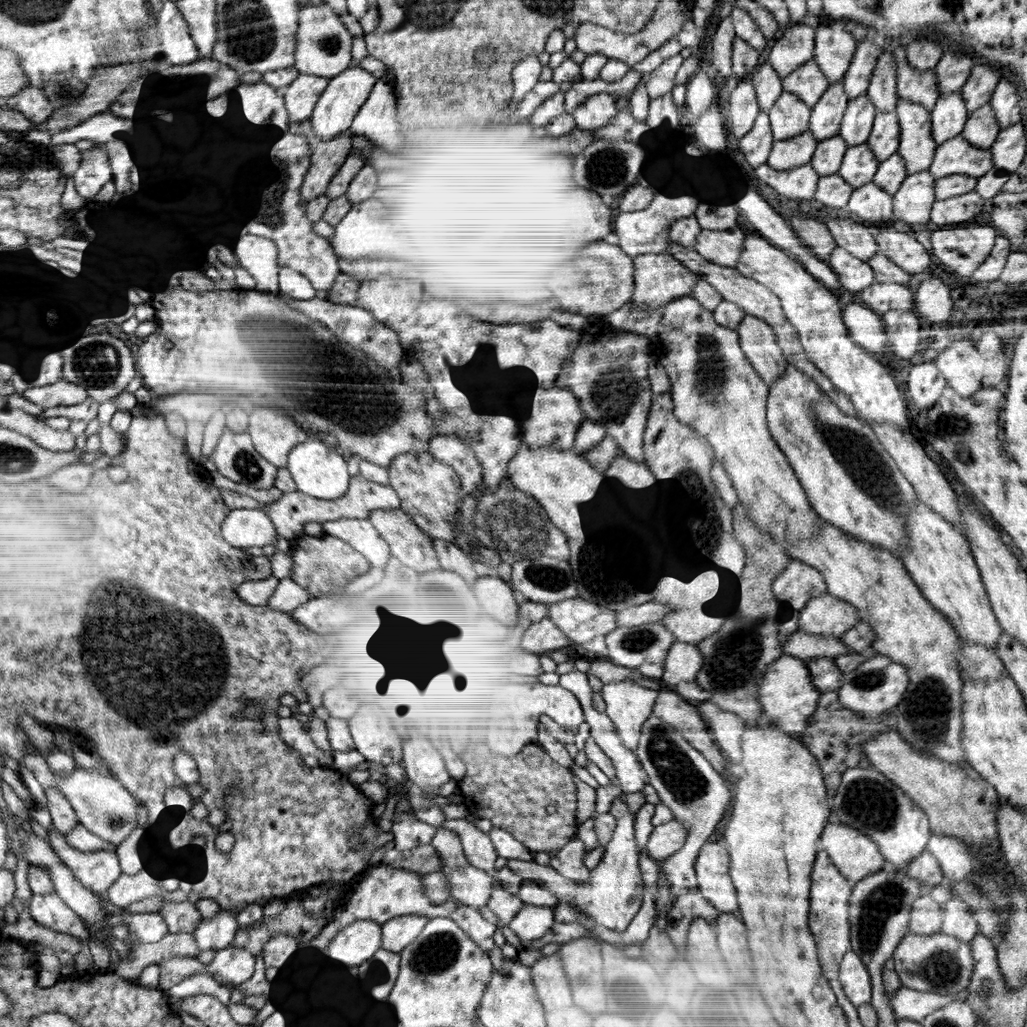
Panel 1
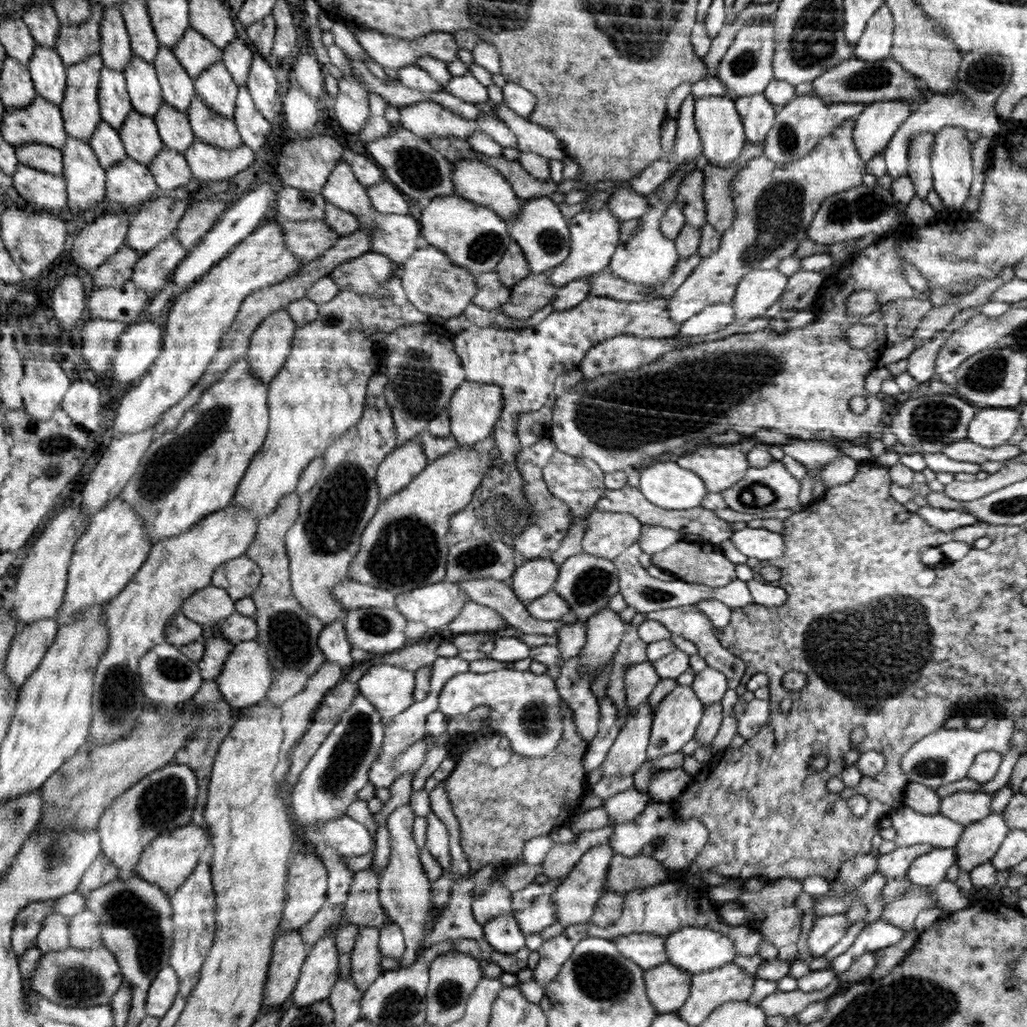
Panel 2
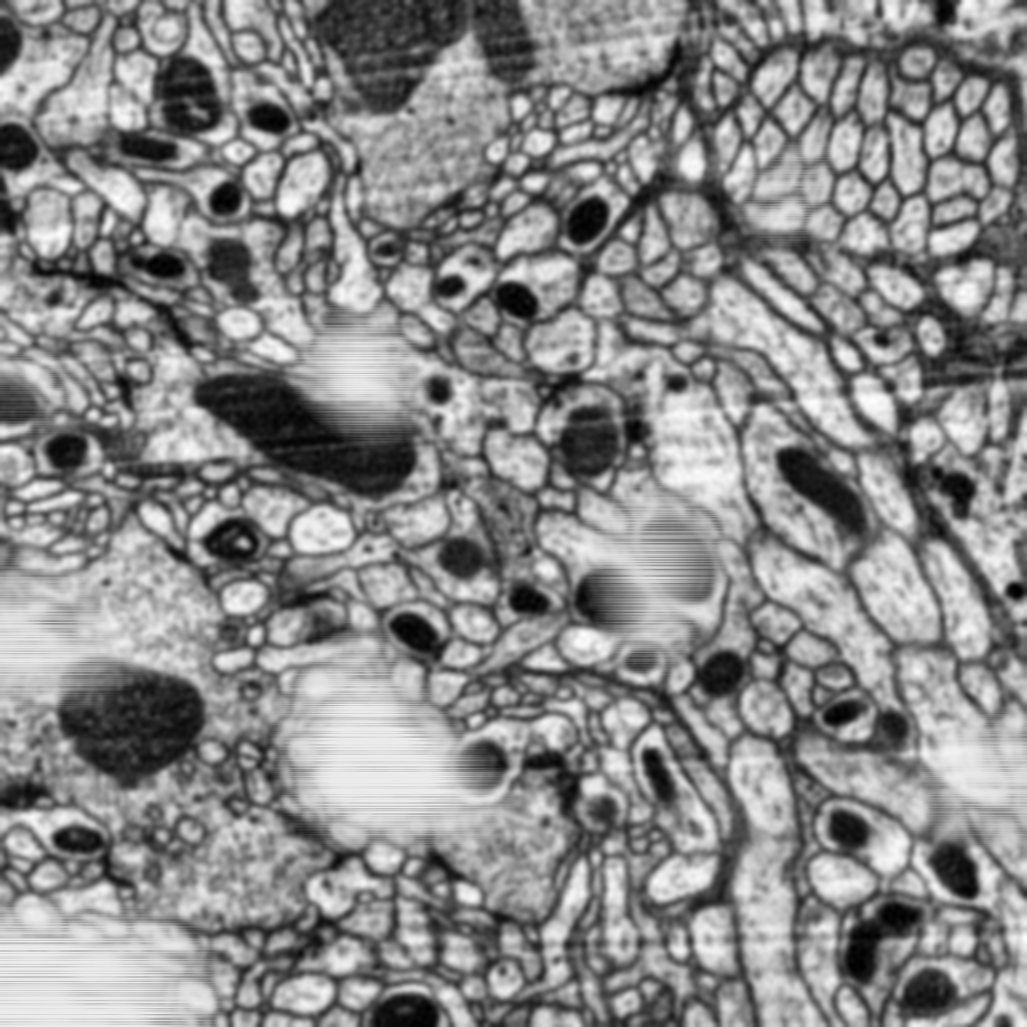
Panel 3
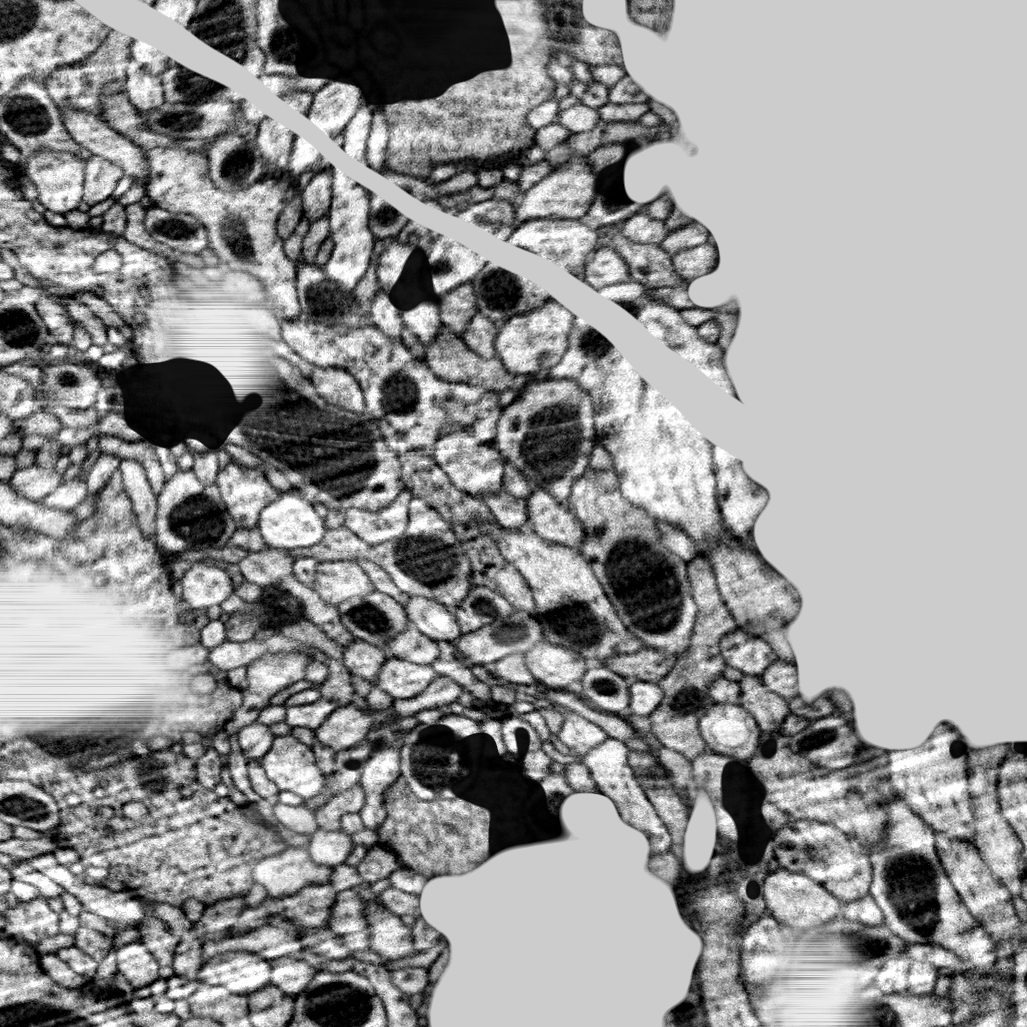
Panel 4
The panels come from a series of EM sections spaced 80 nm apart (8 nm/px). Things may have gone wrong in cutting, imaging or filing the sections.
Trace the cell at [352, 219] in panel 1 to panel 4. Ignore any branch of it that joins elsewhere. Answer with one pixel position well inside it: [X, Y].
[352, 247]

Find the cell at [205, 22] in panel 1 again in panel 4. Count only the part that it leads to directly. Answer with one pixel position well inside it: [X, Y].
[173, 12]

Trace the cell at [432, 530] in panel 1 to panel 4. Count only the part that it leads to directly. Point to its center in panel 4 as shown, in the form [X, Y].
[372, 527]

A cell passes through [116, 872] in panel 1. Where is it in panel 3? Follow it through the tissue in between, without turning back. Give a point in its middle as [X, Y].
[50, 875]

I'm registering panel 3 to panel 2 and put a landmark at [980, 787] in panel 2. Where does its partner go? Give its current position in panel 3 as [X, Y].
[28, 863]

